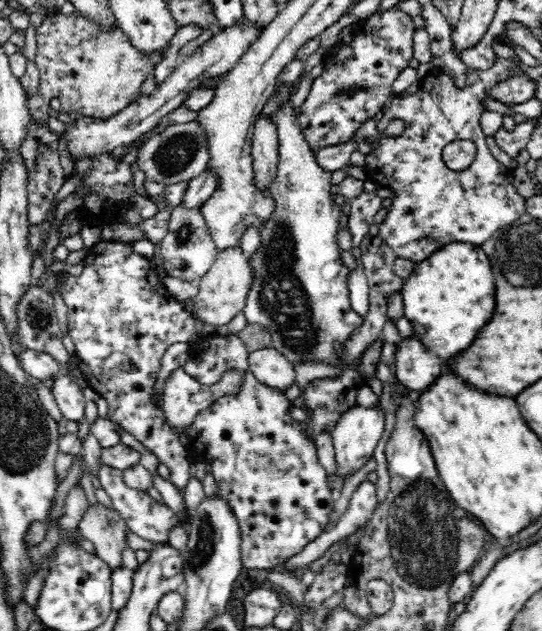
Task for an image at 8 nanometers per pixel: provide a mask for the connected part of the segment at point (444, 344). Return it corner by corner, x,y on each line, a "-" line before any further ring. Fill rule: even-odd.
454,241
416,263
405,279
400,291
404,302
403,315
413,325
413,335
440,358
443,373
450,373
449,364
454,357
466,351
482,327
492,319
496,301
490,263
481,246

